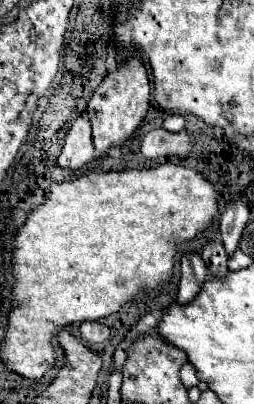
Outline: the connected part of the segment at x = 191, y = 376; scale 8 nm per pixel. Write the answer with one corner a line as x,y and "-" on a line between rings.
185,364
185,366
181,368
181,380
183,380
185,388
199,384
199,376
197,376
197,372
195,372
195,368
193,368
191,364

